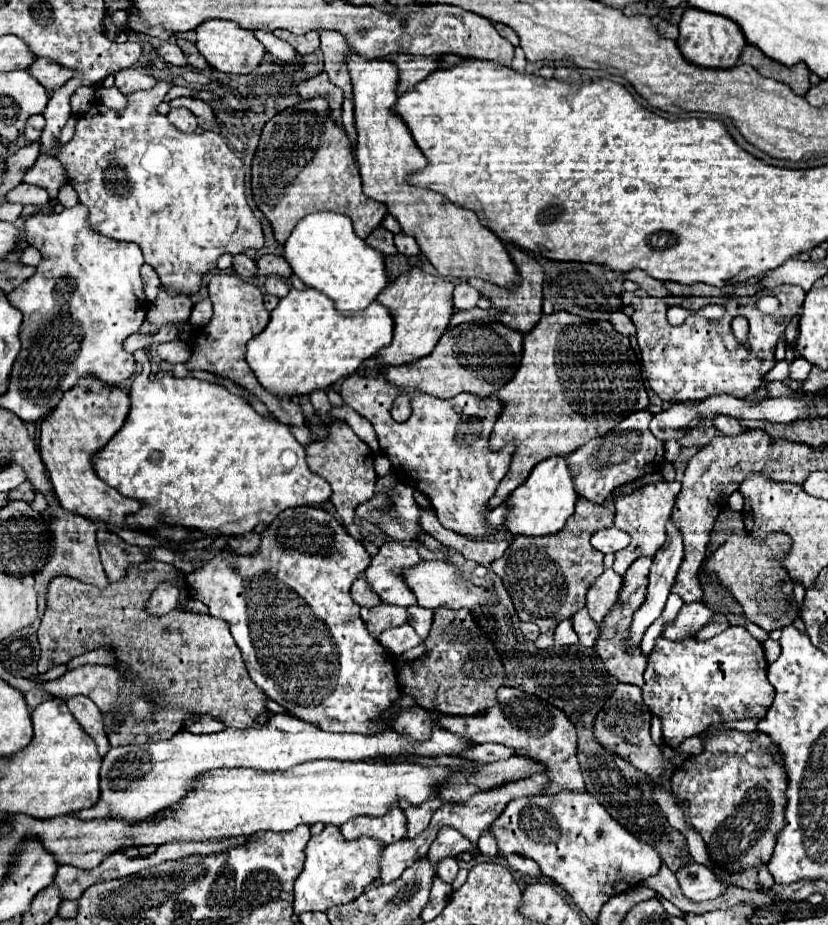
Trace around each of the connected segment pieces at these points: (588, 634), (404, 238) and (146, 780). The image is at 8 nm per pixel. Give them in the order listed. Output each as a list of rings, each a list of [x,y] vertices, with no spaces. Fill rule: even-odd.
[[[586,607],[580,609],[580,611],[572,617],[572,627],[574,627],[574,631],[578,633],[578,639],[580,639],[582,645],[594,647],[594,643],[596,643],[596,639],[598,639],[598,635],[600,635],[600,629],[598,629],[598,625],[594,623],[594,619],[586,613]]]
[[[398,233],[398,235],[394,237],[394,241],[396,241],[396,249],[398,249],[402,255],[406,255],[406,257],[414,257],[414,255],[420,253],[414,237],[408,237],[408,235],[404,235],[404,233]]]
[[[432,711],[434,731],[432,739],[424,743],[406,741],[394,729],[386,729],[376,735],[358,733],[326,733],[316,725],[298,721],[290,715],[274,715],[268,725],[248,727],[248,729],[222,729],[212,735],[194,735],[190,731],[180,731],[168,741],[156,741],[148,745],[126,745],[114,747],[102,759],[100,769],[100,799],[98,805],[74,813],[80,819],[104,819],[122,817],[128,823],[148,819],[150,815],[174,805],[190,789],[190,781],[202,771],[220,767],[250,767],[262,771],[290,769],[292,765],[312,761],[312,759],[338,759],[338,761],[364,761],[376,757],[398,757],[416,753],[422,757],[438,755],[458,755],[462,749],[470,747],[462,737],[438,727],[438,711]]]

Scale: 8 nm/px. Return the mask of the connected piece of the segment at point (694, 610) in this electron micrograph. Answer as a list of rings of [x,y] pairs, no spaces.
[[[694,603],[694,605],[684,605],[676,617],[674,623],[670,623],[664,629],[664,637],[668,639],[684,639],[696,635],[702,625],[706,625],[712,619],[714,611],[710,611],[704,603]]]

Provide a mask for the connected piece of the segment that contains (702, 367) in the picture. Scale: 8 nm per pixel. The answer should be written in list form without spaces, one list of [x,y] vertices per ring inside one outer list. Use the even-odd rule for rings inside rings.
[[[780,285],[776,289],[764,289],[756,297],[744,297],[738,301],[728,301],[726,313],[720,319],[704,319],[696,313],[696,309],[690,309],[688,303],[684,303],[678,297],[650,297],[646,291],[638,289],[632,293],[622,295],[622,303],[634,307],[632,321],[638,329],[638,345],[642,353],[642,365],[646,379],[650,383],[650,389],[668,403],[692,403],[702,401],[708,395],[716,393],[728,393],[734,397],[748,397],[754,393],[754,389],[760,387],[760,377],[766,375],[774,365],[774,351],[780,335],[784,333],[788,321],[798,313],[798,309],[804,303],[804,289],[796,285]],[[760,295],[772,295],[780,301],[780,307],[776,313],[766,315],[756,309],[756,301]],[[672,305],[684,305],[690,309],[690,317],[680,325],[672,327],[666,321],[666,311]],[[736,315],[746,315],[750,321],[750,333],[746,343],[738,343],[738,339],[732,333],[732,319]]]

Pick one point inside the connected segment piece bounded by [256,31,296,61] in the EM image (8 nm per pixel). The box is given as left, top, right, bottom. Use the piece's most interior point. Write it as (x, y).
(278, 48)

